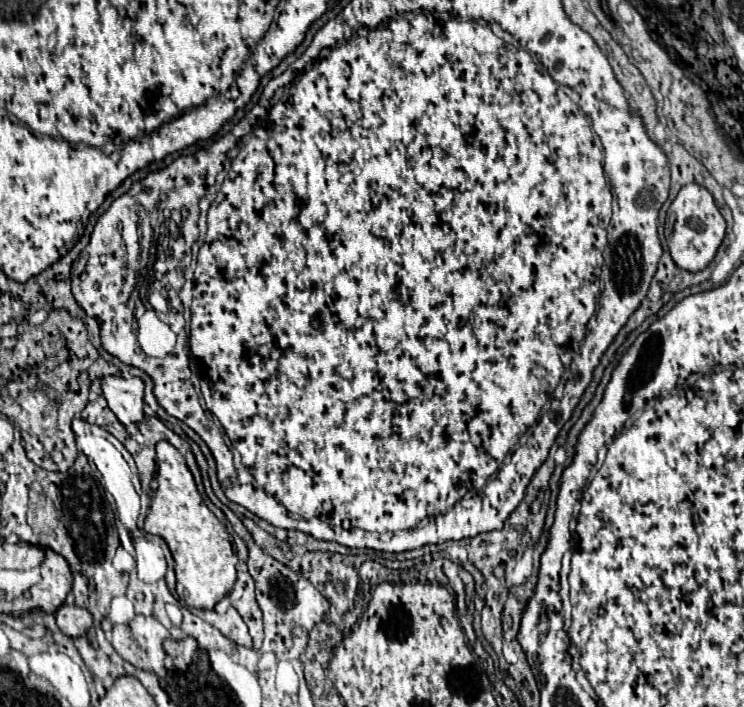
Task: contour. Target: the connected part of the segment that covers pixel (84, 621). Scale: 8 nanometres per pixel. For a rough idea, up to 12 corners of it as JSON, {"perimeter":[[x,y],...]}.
{"perimeter":[[76,605],[56,611],[58,627],[68,637],[84,637],[92,615]]}

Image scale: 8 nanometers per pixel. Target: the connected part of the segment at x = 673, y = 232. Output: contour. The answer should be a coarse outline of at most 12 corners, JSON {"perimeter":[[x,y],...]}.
{"perimeter":[[684,185],[664,225],[674,263],[702,271],[724,239],[712,193]]}

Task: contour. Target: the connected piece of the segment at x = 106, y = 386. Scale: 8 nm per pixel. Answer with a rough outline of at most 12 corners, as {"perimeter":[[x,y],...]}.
{"perimeter":[[104,377],[102,393],[124,425],[144,419],[144,381]]}

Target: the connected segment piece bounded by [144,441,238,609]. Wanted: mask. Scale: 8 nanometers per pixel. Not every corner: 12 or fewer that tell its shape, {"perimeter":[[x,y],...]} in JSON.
{"perimeter":[[156,445],[144,531],[166,541],[176,593],[214,609],[236,583],[232,537],[184,457]]}

